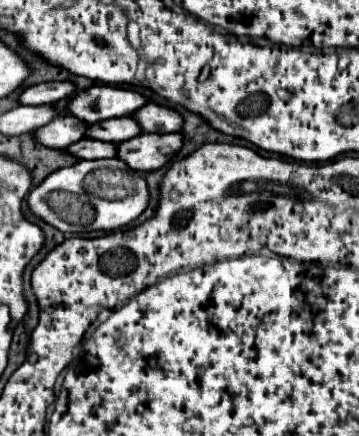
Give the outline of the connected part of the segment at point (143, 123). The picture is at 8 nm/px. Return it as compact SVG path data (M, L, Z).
M147 104L141 106L131 114L131 118L141 126L143 132L179 132L181 130L181 116L165 106Z

